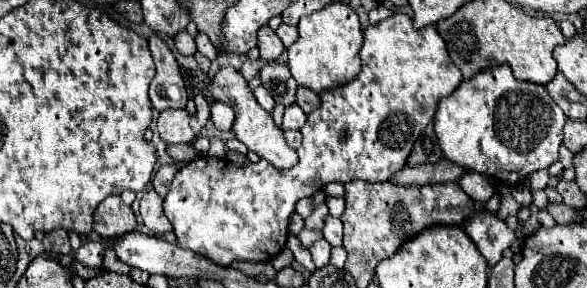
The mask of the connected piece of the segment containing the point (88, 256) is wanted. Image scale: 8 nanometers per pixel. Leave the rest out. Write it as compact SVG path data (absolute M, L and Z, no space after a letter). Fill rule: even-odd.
M98 242L82 244L75 252L75 259L84 264L86 268L100 270L102 268L102 258L104 258L104 250L102 250L102 244L98 244Z

